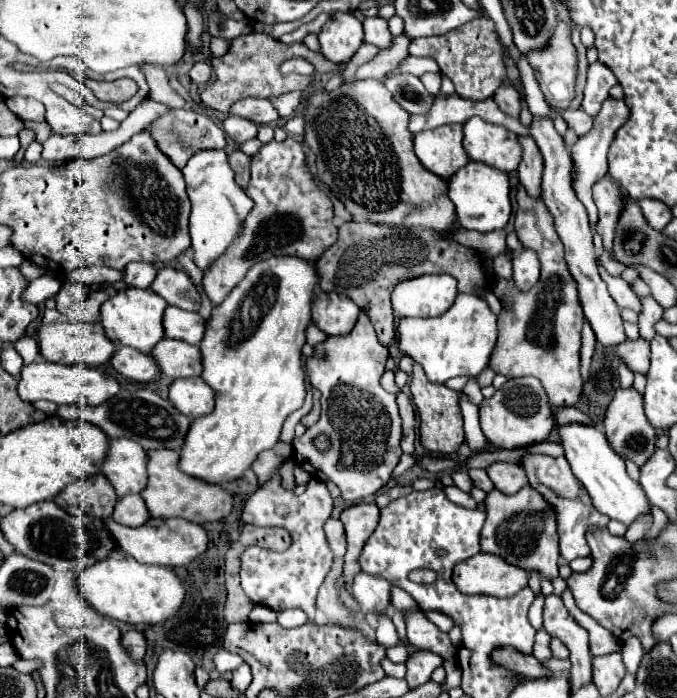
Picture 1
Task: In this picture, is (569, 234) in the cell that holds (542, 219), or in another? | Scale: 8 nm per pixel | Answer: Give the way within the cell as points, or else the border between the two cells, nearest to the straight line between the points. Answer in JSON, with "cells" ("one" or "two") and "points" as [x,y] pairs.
{"cells":"two","points":[[541,195],[546,206],[548,206],[548,210],[550,210],[550,214],[554,217],[556,232],[564,245],[565,259],[572,274]]}

